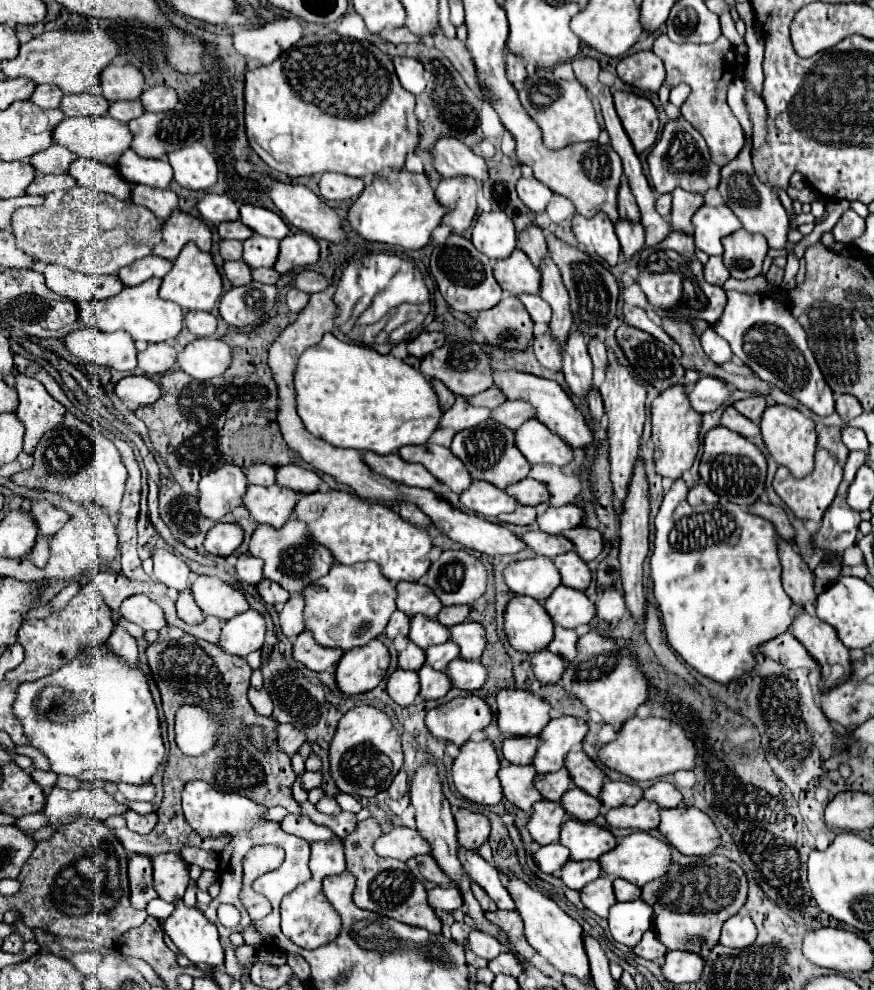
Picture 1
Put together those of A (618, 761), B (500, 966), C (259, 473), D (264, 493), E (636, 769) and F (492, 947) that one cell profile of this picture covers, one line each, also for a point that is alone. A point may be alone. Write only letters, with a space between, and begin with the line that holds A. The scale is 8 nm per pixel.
A E
B
C
D
F

